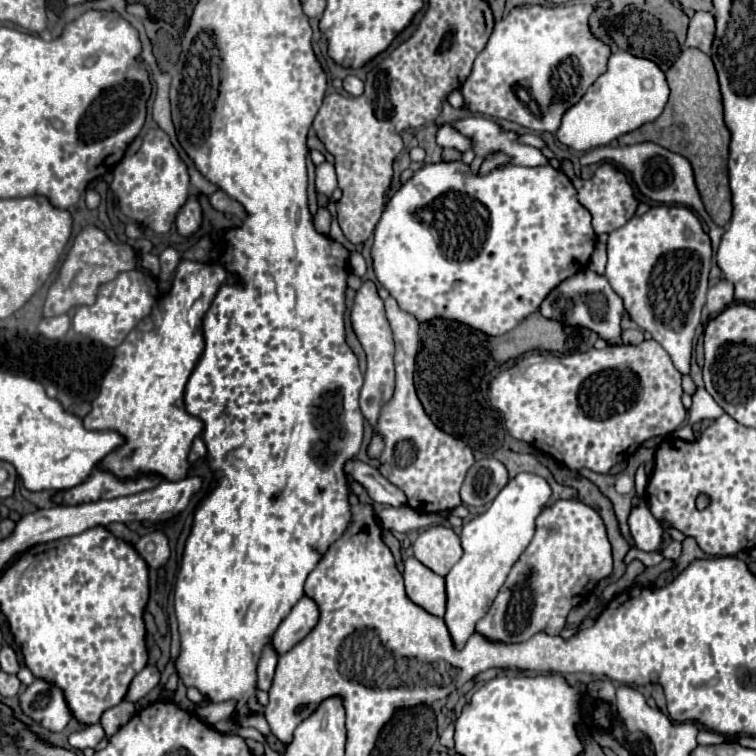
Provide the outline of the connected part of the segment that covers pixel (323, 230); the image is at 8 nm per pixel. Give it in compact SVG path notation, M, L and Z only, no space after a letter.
M320 208L318 214L316 214L316 220L314 220L314 228L320 232L320 234L328 234L330 232L330 212L326 208Z

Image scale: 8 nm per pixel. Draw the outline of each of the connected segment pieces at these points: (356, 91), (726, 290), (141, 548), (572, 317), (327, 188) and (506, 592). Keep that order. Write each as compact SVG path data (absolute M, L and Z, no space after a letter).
M346 76L343 80L343 88L352 96L360 96L364 92L364 82L358 80L356 76Z
M720 280L716 286L712 286L706 294L706 308L714 316L728 308L734 302L734 286L726 280Z
M154 530L154 532L148 532L144 534L136 544L134 548L138 550L138 554L148 562L150 568L158 570L162 568L168 558L170 558L170 548L168 548L168 540L162 532Z
M580 270L578 274L562 280L542 302L540 312L546 318L564 322L564 324L576 324L576 326L584 326L588 330L594 330L596 334L600 334L600 338L604 338L608 344L620 344L620 318L624 314L624 304L622 298L612 290L612 286L608 284L608 280L592 270Z
M330 162L316 166L316 192L330 196L336 190L336 172Z
M558 500L536 520L536 534L476 630L488 640L524 642L536 632L560 634L568 612L612 572L612 546L600 514L580 500Z

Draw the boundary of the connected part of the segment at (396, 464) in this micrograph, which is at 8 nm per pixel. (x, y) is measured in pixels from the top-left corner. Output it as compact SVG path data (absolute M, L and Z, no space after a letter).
M392 296L386 300L386 316L392 326L396 344L396 390L394 396L382 406L378 426L374 428L384 438L384 450L378 458L378 470L386 480L390 480L406 494L408 506L412 510L430 514L454 510L462 504L458 490L464 482L466 472L474 464L472 450L462 440L436 428L416 396L412 378L416 366L414 358L418 352L418 320L412 314L406 314Z

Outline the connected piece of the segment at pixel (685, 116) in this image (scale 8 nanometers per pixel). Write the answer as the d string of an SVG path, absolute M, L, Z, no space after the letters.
M686 48L674 66L668 68L666 80L670 86L670 100L664 112L650 124L644 124L640 130L632 130L618 138L620 146L636 144L636 142L654 142L666 150L682 154L690 160L694 168L694 178L706 206L706 212L718 226L726 226L732 216L730 202L730 186L728 186L728 144L730 130L724 124L722 114L722 94L718 86L718 74L714 70L714 62L702 50Z

